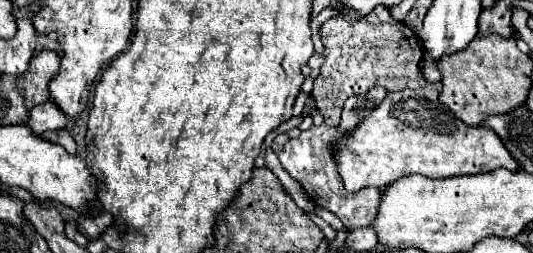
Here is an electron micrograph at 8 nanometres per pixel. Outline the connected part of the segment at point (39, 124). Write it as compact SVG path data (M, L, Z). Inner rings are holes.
M51 100L31 108L31 112L27 116L27 126L31 128L31 132L35 132L35 136L41 136L45 130L65 128L67 122L69 122L69 118L63 116L63 112L59 112L59 108L55 108L55 104Z

